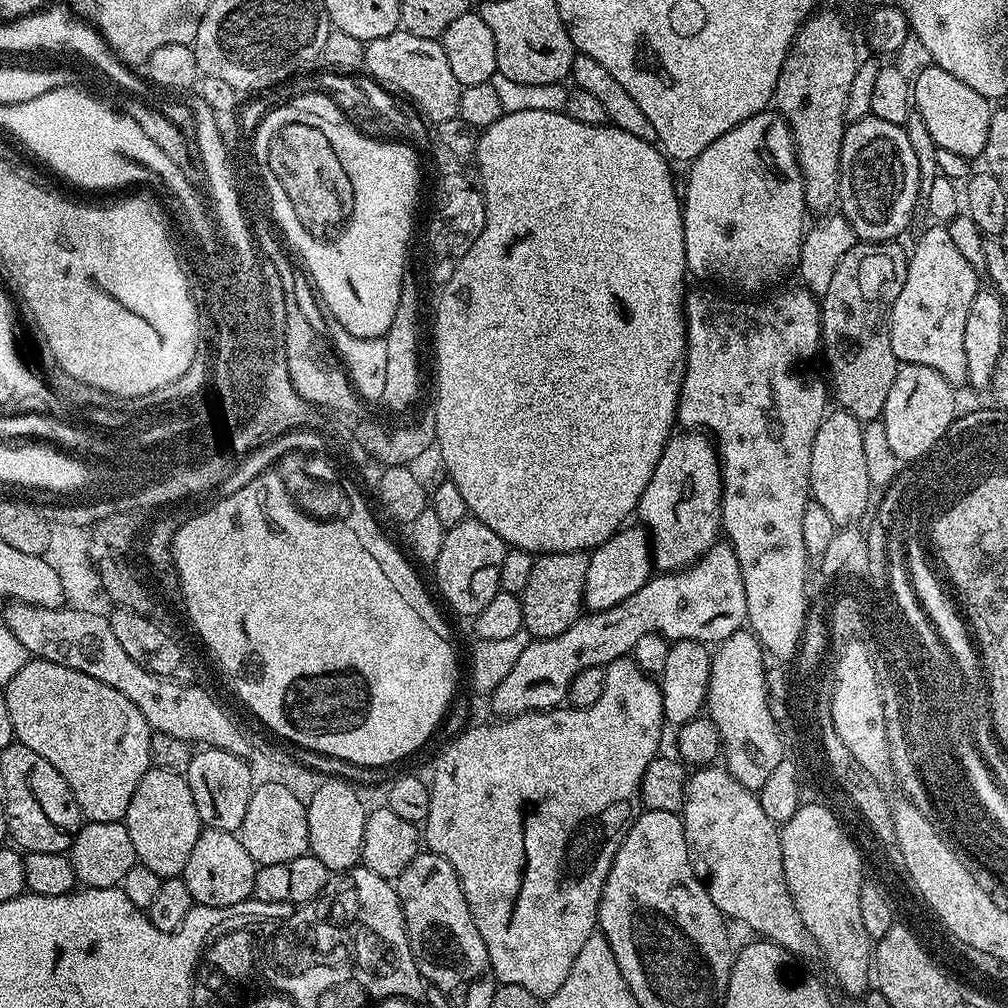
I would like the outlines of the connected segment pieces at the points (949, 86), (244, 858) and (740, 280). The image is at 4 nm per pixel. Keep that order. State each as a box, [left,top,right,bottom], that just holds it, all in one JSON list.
[[911,66,994,157],[182,828,257,909],[682,110,806,294]]

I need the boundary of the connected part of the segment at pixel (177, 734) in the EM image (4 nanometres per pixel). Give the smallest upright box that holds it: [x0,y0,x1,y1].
[2,600,252,756]

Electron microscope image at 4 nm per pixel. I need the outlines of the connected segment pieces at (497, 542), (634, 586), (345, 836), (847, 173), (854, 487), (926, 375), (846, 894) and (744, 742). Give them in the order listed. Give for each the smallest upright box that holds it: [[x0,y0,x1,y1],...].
[[434,518,509,618],[584,526,654,612],[307,778,366,874],[838,114,921,241],[808,410,874,526],[882,364,958,462],[779,803,874,998],[705,630,783,791]]

